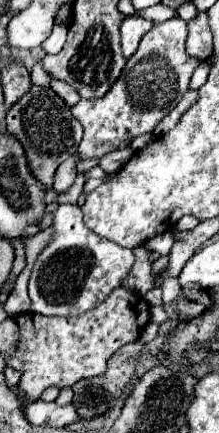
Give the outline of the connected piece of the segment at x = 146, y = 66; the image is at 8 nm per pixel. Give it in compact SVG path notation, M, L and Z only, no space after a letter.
M178 16L156 24L146 32L138 50L128 58L122 76L106 96L98 100L80 100L72 106L72 114L84 126L84 136L78 146L80 156L100 158L106 152L124 148L130 138L152 132L156 124L170 114L170 110L182 100L182 94L186 94L190 76L199 65L192 62L186 52L187 35L187 22Z

